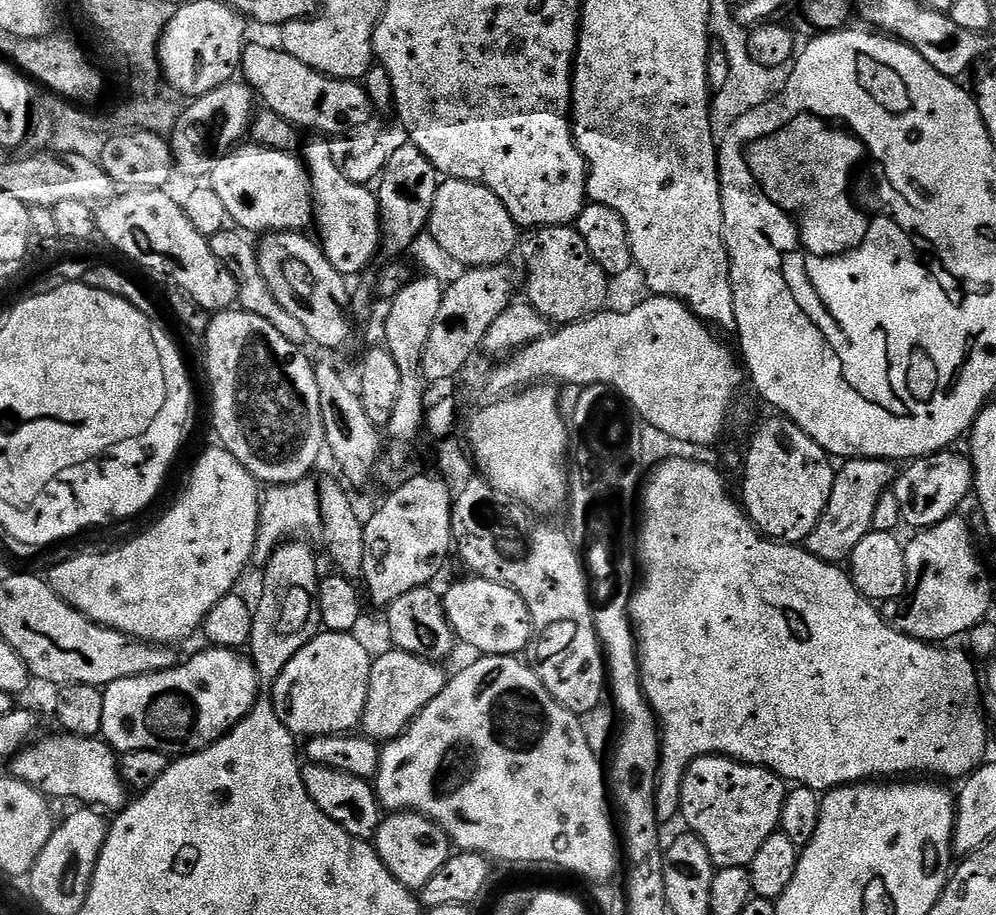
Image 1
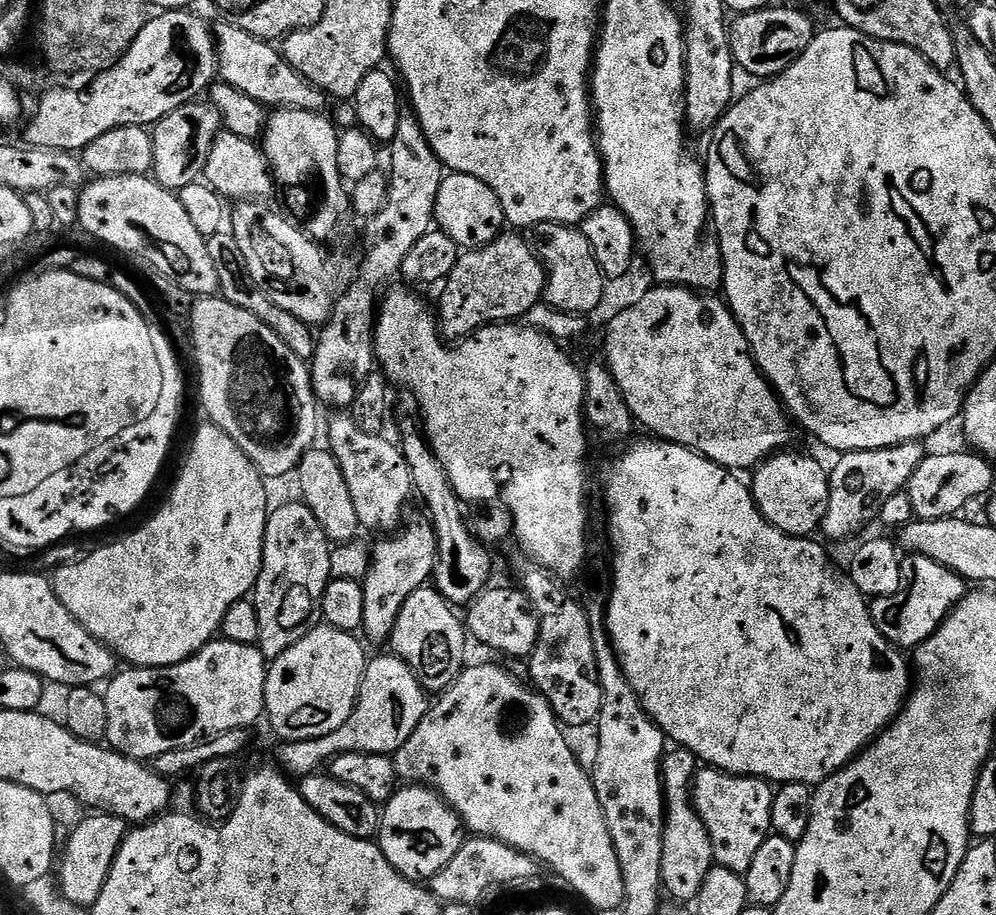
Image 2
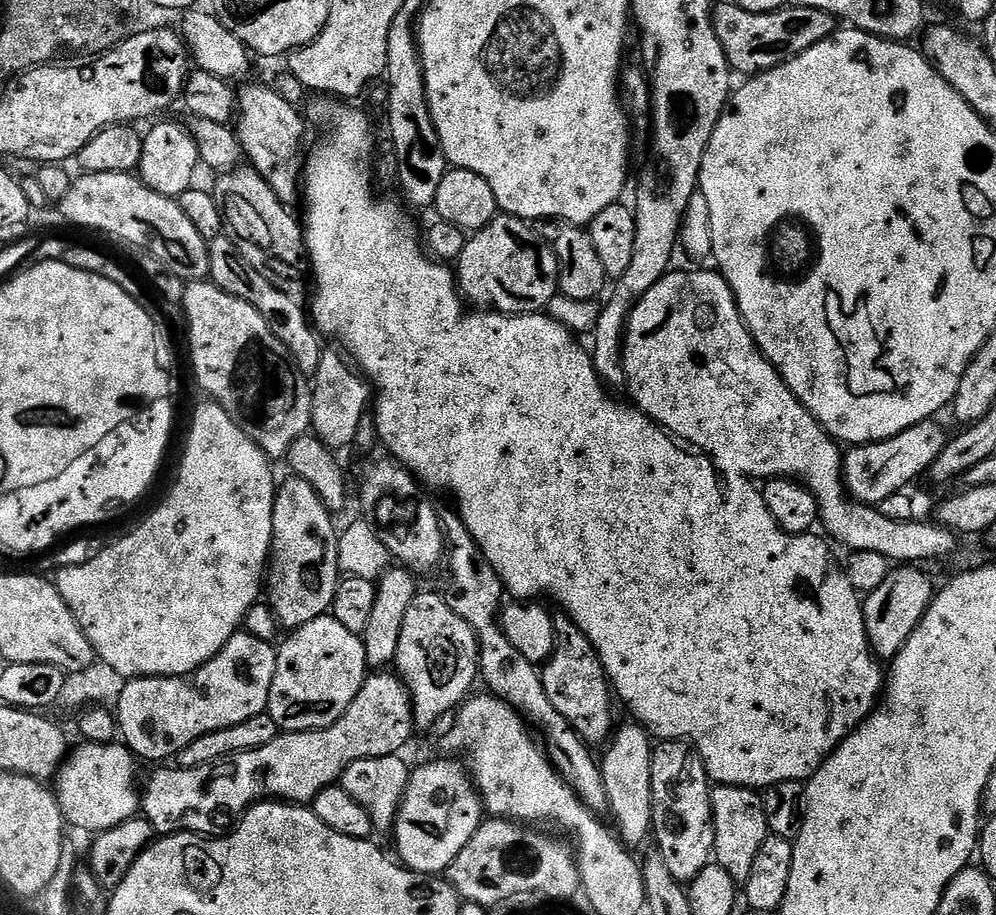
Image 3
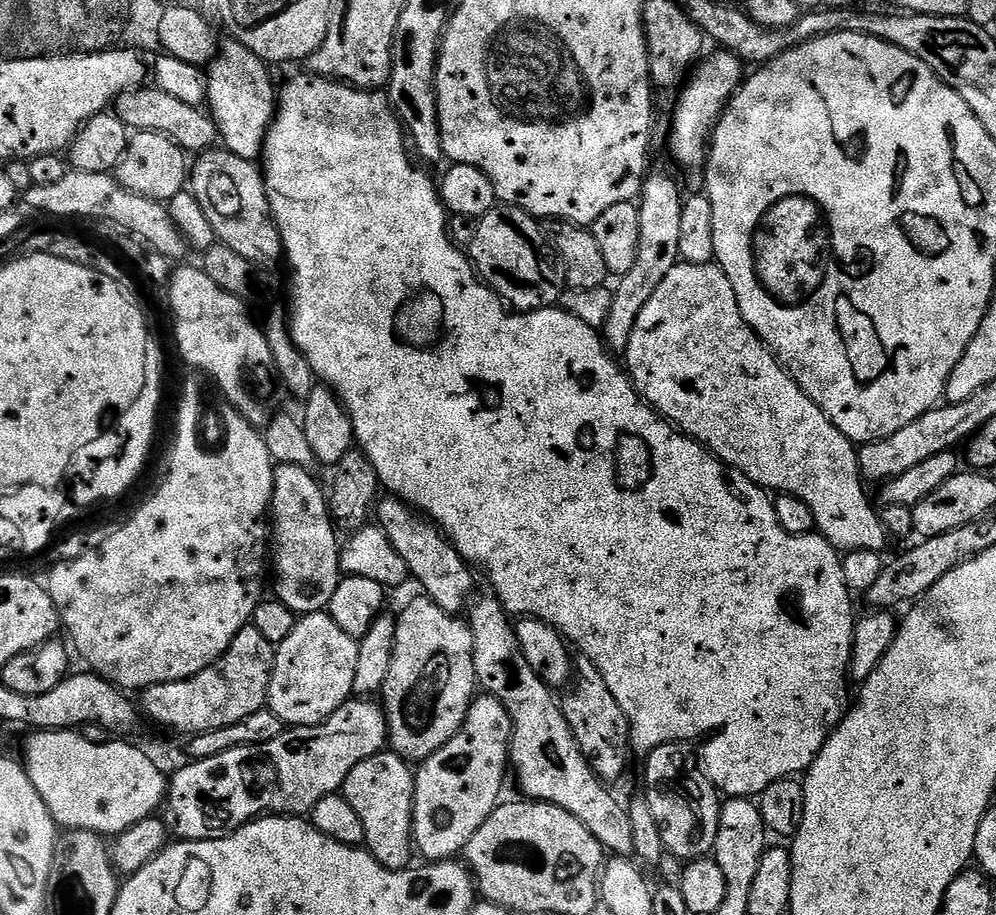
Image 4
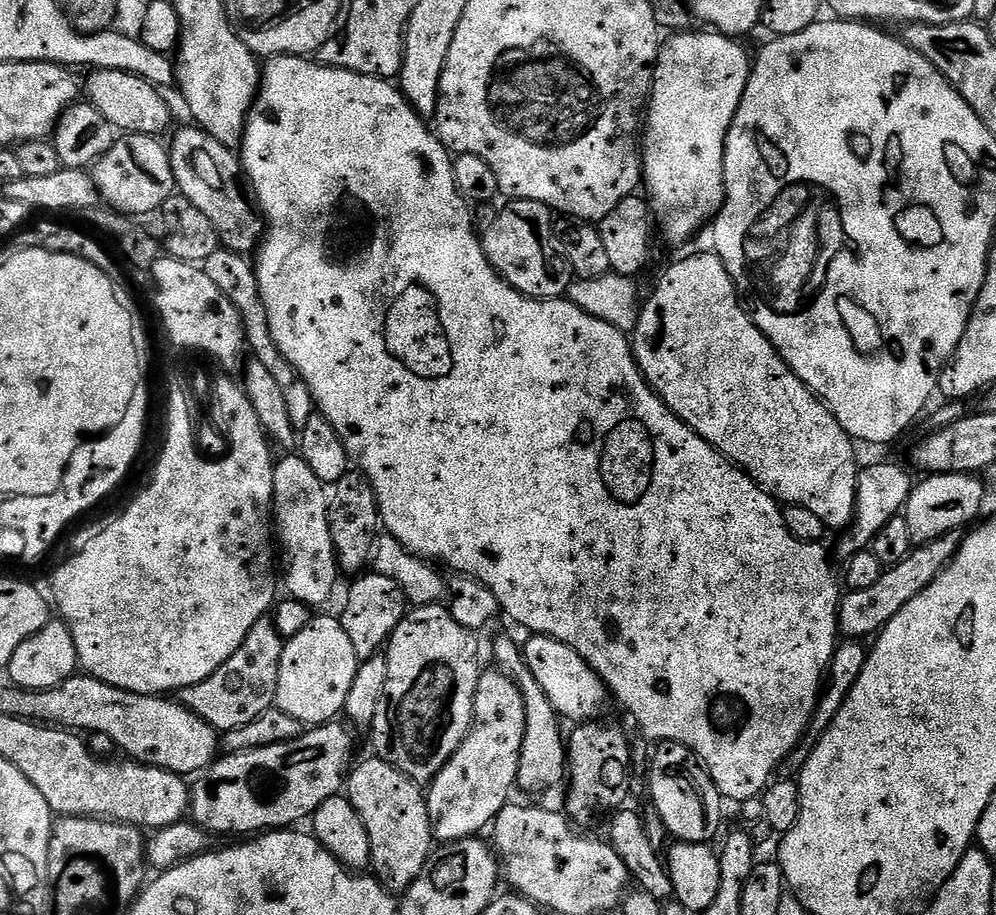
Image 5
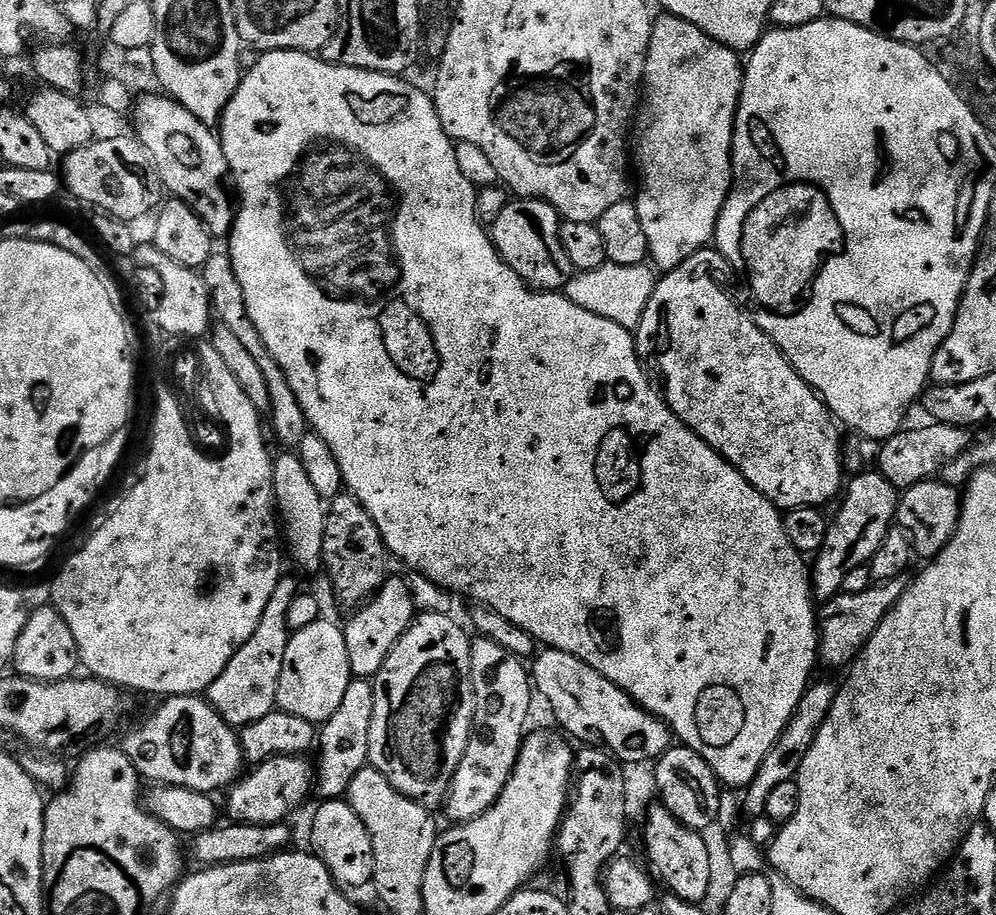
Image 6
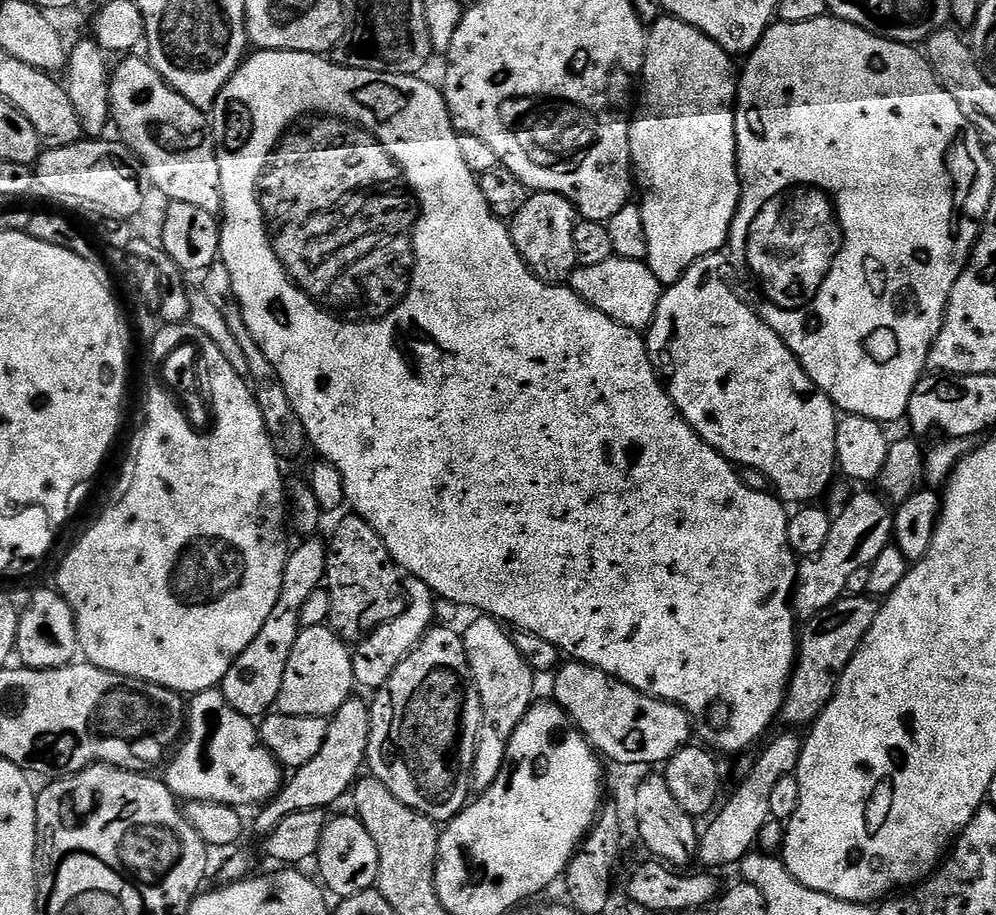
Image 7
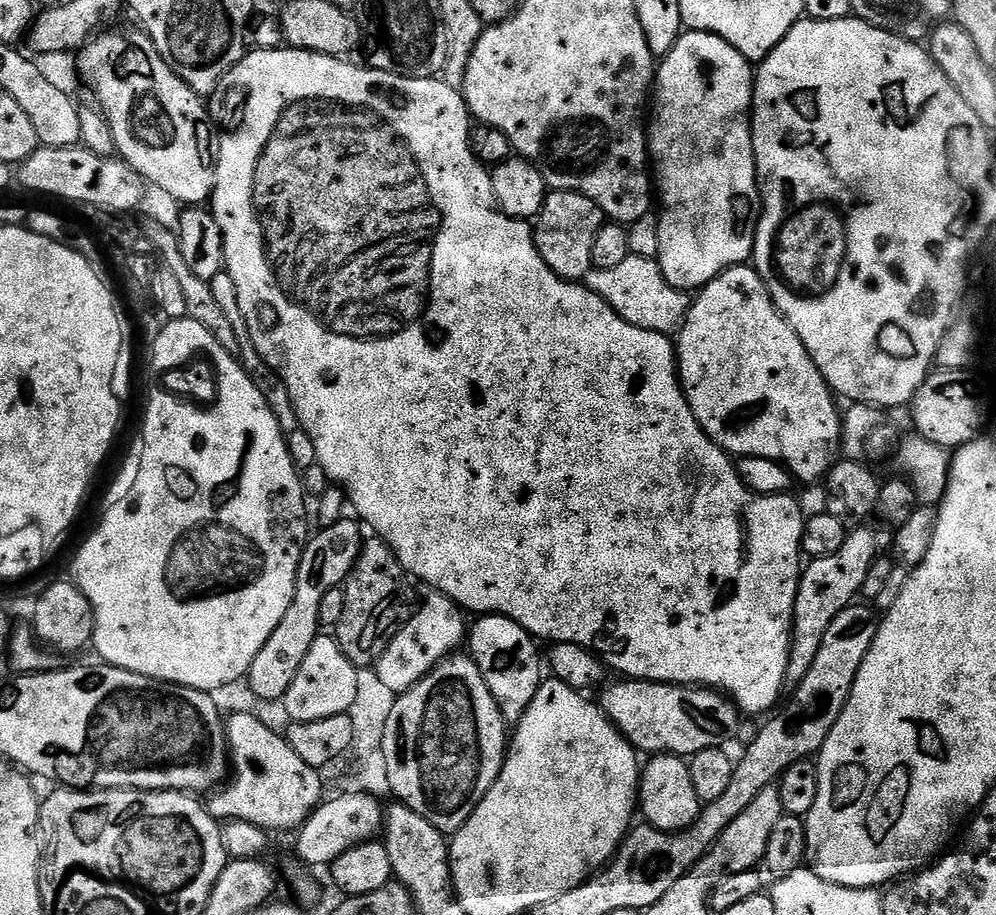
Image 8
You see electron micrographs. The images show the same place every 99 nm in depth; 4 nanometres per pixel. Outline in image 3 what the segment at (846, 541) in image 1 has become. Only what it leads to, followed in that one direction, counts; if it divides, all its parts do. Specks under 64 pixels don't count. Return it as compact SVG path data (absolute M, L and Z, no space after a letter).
M935 419L923 420L910 430L902 430L894 438L879 440L873 444L858 444L849 447L843 453L844 458L844 486L849 496L860 504L878 506L890 498L890 494L903 492L915 482L919 476L927 473L929 466L942 454L950 436L944 433L944 428Z

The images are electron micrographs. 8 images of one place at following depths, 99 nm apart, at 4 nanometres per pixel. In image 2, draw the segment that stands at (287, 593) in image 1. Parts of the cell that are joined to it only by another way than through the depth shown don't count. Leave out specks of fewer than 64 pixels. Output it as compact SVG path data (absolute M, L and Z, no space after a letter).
M302 502L284 504L281 508L273 507L268 514L268 525L264 535L264 561L260 577L254 589L254 603L258 610L258 627L260 632L258 645L265 661L277 660L294 642L306 638L311 628L317 627L321 619L322 598L326 594L328 581L333 579L331 574L331 554L333 545L328 535L318 526L318 518Z

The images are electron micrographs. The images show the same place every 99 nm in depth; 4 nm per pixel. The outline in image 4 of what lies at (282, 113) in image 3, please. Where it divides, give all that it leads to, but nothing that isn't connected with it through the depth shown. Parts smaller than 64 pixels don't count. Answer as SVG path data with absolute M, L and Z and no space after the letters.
M228 38L219 45L218 55L207 65L207 111L216 121L216 131L223 147L238 158L253 162L261 159L272 121L276 119L277 85L272 85L269 65L246 46Z

